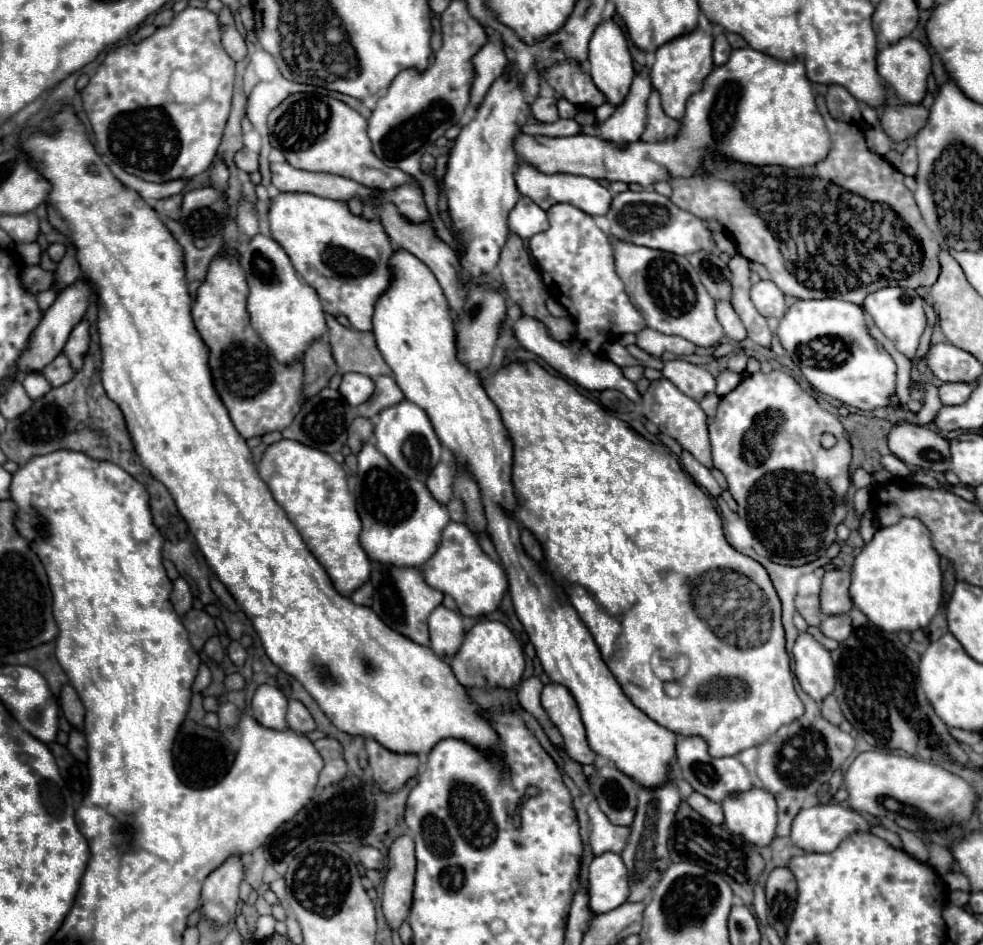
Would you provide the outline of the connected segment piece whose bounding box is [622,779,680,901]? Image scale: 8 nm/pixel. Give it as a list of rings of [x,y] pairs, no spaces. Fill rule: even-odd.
[[[666,781],[660,787],[642,787],[638,785],[638,809],[632,823],[632,833],[626,841],[626,849],[622,851],[622,859],[630,871],[630,897],[628,901],[648,899],[654,883],[660,881],[660,875],[670,865],[668,859],[668,829],[674,821],[674,813],[680,805],[680,793],[674,781]]]

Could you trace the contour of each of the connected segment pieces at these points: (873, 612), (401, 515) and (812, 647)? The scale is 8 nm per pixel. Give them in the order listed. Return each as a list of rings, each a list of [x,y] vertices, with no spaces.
[[[902,517],[896,525],[880,527],[872,541],[864,545],[852,565],[852,585],[850,595],[854,605],[884,631],[914,631],[924,629],[936,615],[942,599],[942,571],[940,555],[932,545],[930,529],[916,517]]]
[[[364,443],[362,451],[358,453],[358,477],[362,481],[356,493],[358,515],[362,519],[360,543],[366,549],[368,557],[380,563],[404,563],[414,567],[424,565],[432,557],[432,551],[436,551],[436,543],[440,543],[440,531],[450,523],[446,505],[432,497],[426,483],[408,479],[400,471],[396,471],[396,467],[392,467],[392,463],[388,463],[388,459],[372,443]]]
[[[808,631],[798,635],[792,655],[794,673],[802,691],[806,691],[816,701],[822,701],[834,691],[836,667],[830,657],[830,651],[822,647]]]

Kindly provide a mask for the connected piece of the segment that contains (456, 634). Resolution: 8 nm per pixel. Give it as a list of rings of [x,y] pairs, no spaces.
[[[436,607],[428,619],[430,647],[438,657],[452,657],[464,639],[464,623],[458,611]]]

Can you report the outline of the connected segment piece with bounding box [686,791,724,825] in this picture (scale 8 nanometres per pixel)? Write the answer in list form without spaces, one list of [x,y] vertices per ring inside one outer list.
[[[696,791],[686,799],[686,803],[688,803],[694,811],[698,811],[700,815],[704,815],[704,819],[708,819],[710,823],[720,825],[720,823],[724,821],[724,815],[722,815],[722,807],[720,807],[720,803],[714,803],[714,801],[710,801],[708,797],[704,797],[704,795],[696,793]]]

